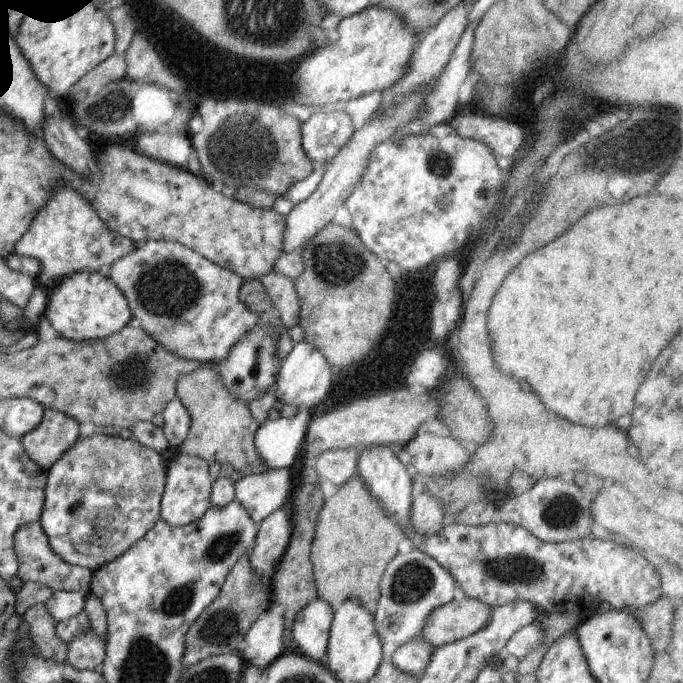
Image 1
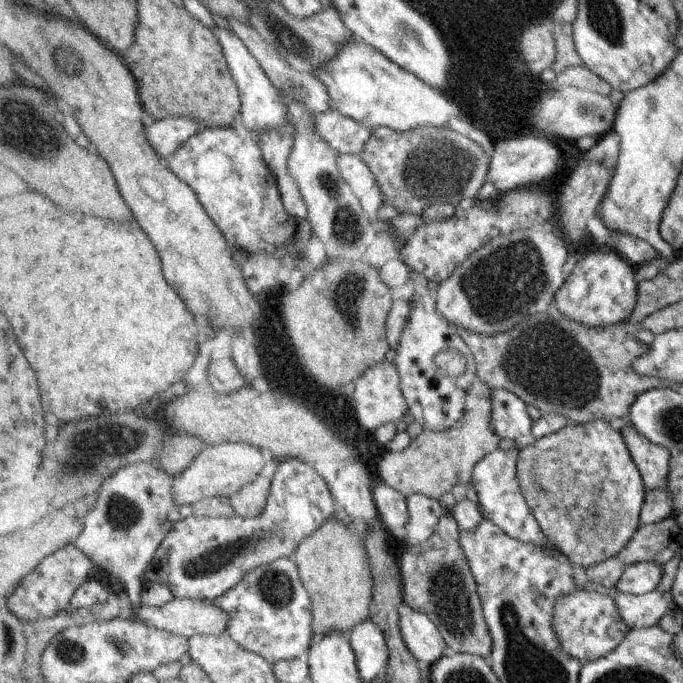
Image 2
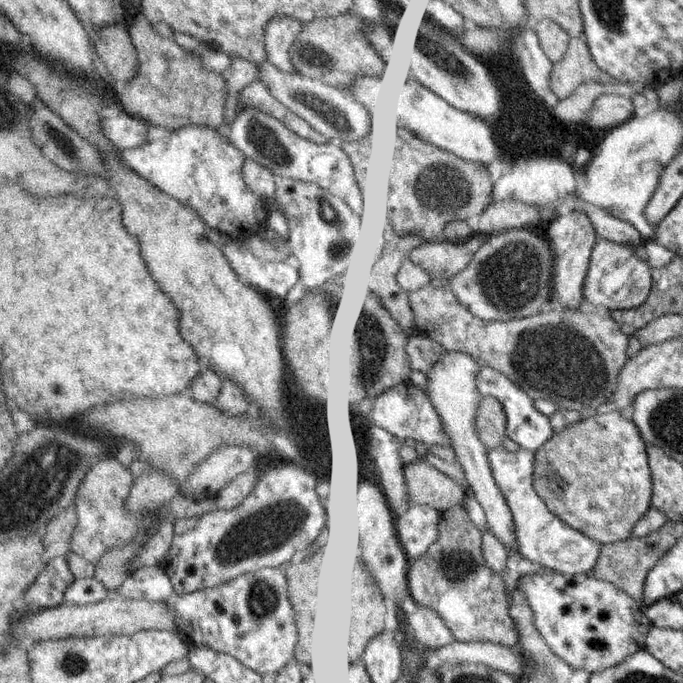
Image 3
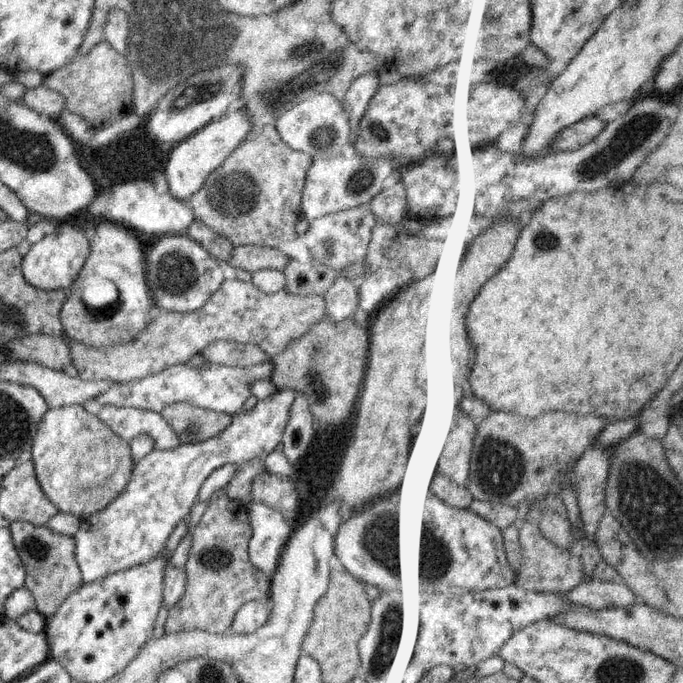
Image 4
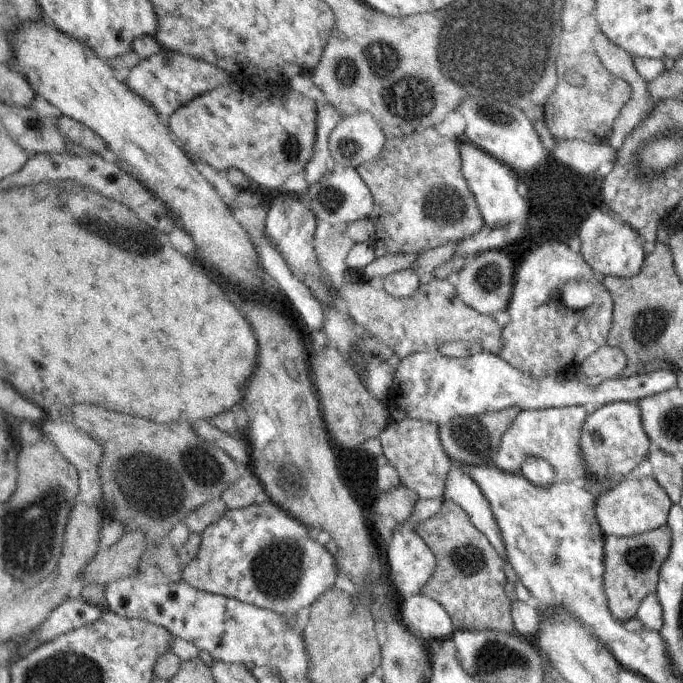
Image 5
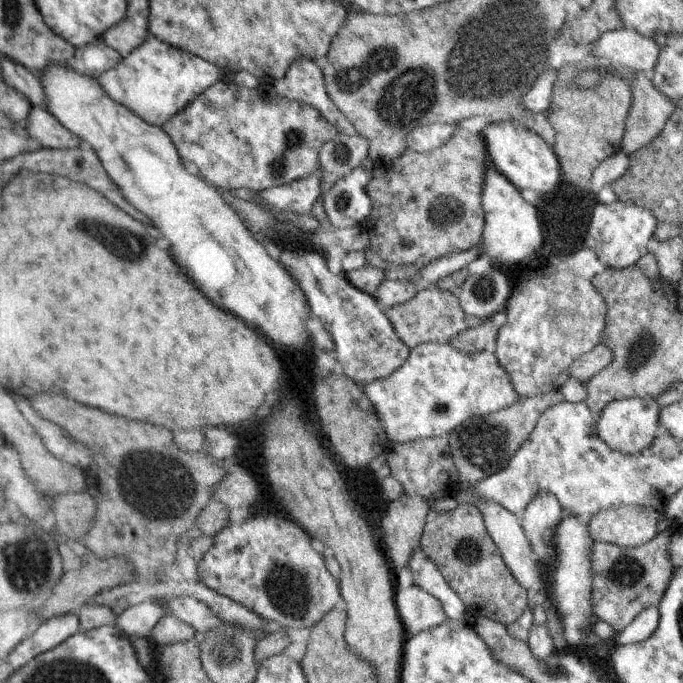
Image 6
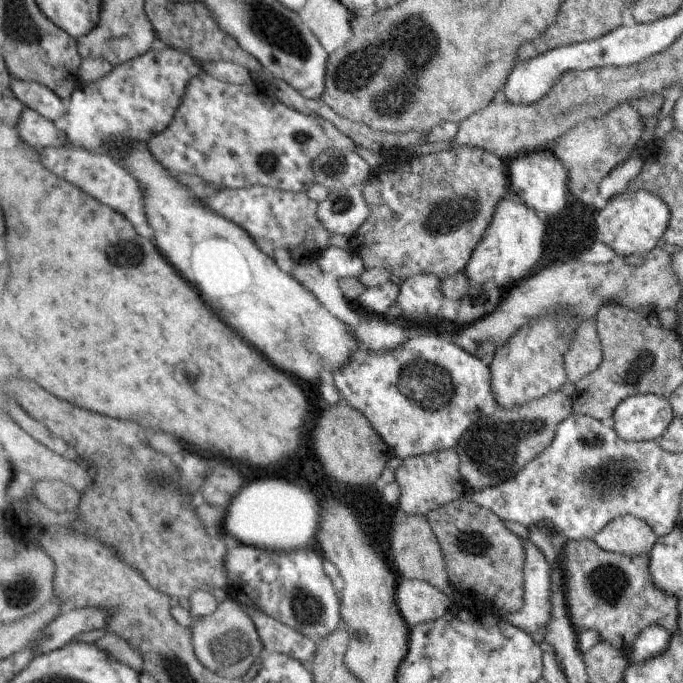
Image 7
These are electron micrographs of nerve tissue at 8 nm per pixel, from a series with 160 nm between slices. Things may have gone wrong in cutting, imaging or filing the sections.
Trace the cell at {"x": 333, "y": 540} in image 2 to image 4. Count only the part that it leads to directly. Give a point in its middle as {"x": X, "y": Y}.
{"x": 339, "y": 617}

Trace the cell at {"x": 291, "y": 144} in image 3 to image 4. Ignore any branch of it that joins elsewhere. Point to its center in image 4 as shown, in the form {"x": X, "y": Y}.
{"x": 335, "y": 182}

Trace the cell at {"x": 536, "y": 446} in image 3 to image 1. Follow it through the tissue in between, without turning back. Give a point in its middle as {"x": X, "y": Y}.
{"x": 176, "y": 420}

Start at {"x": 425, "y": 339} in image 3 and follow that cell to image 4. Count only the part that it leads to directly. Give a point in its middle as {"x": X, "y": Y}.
{"x": 231, "y": 354}

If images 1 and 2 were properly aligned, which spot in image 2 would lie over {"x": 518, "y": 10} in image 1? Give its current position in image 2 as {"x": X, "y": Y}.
{"x": 164, "y": 10}

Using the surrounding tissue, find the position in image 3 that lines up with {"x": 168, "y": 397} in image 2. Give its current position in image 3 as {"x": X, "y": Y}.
{"x": 151, "y": 395}

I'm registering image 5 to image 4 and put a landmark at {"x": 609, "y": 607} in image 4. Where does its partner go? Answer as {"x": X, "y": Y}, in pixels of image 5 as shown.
{"x": 85, "y": 606}

